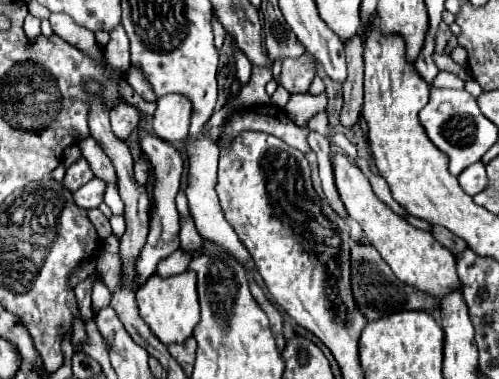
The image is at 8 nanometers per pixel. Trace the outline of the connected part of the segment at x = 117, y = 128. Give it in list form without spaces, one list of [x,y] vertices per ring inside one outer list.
[[[121,103],[111,109],[111,131],[119,141],[127,141],[139,123],[139,111],[133,105]]]

